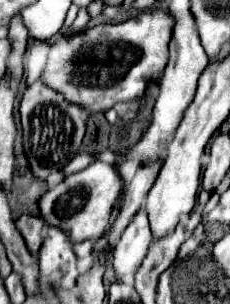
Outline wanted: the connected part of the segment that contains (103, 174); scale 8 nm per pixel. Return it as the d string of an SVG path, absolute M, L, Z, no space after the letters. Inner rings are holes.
M95 160L85 170L67 176L61 184L51 188L39 200L39 210L41 210L41 216L47 220L47 224L59 226L63 232L69 234L71 242L83 242L89 238L97 240L109 228L109 214L113 210L113 204L119 192L121 192L119 170L113 164Z

